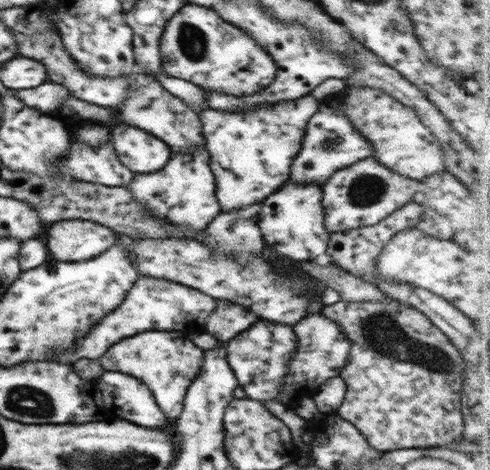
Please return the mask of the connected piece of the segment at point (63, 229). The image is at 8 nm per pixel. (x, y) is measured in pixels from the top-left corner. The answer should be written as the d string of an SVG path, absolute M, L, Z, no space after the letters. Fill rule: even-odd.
M62 220L48 228L46 246L54 260L84 262L96 258L111 248L116 234L96 222Z

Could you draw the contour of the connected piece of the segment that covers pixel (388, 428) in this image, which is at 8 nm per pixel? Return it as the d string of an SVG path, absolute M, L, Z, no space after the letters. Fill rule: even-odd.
M394 300L346 302L325 305L320 312L333 320L350 341L348 364L339 377L346 383L346 394L336 413L351 422L373 449L384 451L446 447L463 440L464 417L461 392L466 363L460 351L427 316L408 304Z

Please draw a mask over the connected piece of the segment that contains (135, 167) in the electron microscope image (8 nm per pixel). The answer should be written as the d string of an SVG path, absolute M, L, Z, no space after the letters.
M132 125L116 126L111 136L120 162L133 173L159 171L171 157L172 150L163 140Z

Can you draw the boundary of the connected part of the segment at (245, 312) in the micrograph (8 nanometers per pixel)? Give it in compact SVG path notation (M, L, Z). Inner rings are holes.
M217 300L217 302L216 308L208 315L203 330L224 344L237 334L248 330L248 326L254 325L259 318L242 305L224 300Z

